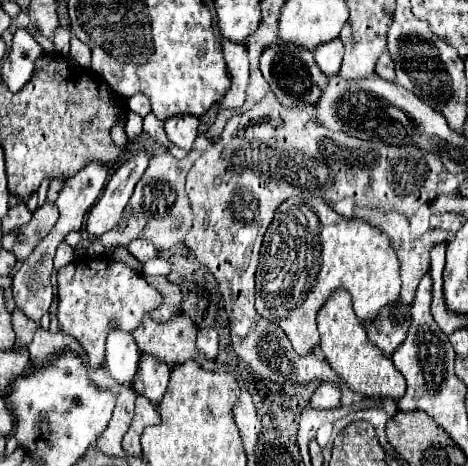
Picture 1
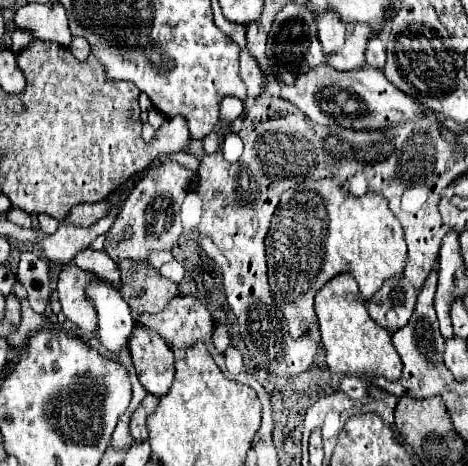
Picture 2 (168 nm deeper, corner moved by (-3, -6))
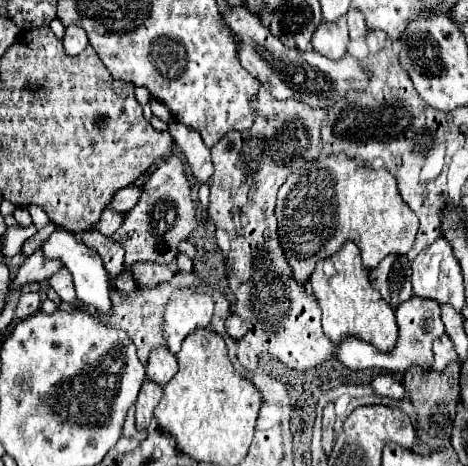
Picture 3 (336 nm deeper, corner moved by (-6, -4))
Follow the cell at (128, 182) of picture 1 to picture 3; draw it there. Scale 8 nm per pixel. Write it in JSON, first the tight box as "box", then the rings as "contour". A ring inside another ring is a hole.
{"box":[6,250,62,302],"contour":[[[36,250],[32,256],[28,256],[28,258],[24,260],[24,264],[20,266],[16,278],[12,278],[12,282],[10,282],[10,286],[8,286],[6,302],[10,300],[10,294],[16,292],[16,290],[22,290],[24,284],[48,280],[58,268],[62,268],[62,264],[60,264],[58,260],[46,260],[46,258],[42,256],[42,252]]]}

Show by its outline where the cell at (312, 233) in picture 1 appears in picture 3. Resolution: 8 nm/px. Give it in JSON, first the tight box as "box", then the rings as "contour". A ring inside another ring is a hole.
{"box":[276,154,418,282],"contour":[[[320,154],[314,160],[308,160],[300,172],[294,172],[288,176],[284,186],[278,192],[278,204],[276,204],[276,218],[278,218],[278,234],[282,242],[282,250],[288,258],[288,264],[298,278],[298,282],[306,282],[310,278],[310,272],[314,270],[318,260],[328,258],[334,254],[344,242],[352,240],[362,252],[362,262],[364,268],[372,270],[376,268],[382,258],[388,254],[406,254],[416,238],[418,232],[418,218],[416,214],[408,208],[408,204],[402,200],[396,178],[386,170],[380,168],[378,172],[358,164],[354,158],[346,154]]]}

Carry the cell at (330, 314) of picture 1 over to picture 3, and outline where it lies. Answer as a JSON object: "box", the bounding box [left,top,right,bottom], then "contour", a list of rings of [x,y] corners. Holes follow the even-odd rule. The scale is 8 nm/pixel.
{"box":[310,242,398,350],"contour":[[[346,242],[338,254],[318,262],[310,274],[310,284],[314,296],[320,300],[322,326],[326,336],[338,344],[346,334],[354,334],[378,350],[392,350],[398,338],[398,326],[394,318],[394,308],[372,288],[368,280],[368,270],[362,266],[360,250],[354,242]]]}

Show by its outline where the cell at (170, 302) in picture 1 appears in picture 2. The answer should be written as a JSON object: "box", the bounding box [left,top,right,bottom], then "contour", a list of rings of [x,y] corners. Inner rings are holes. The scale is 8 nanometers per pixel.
{"box":[117,260,177,316],"contour":[[[121,260],[117,262],[121,272],[121,296],[131,306],[135,316],[161,312],[177,294],[177,284],[159,276],[147,262]]]}

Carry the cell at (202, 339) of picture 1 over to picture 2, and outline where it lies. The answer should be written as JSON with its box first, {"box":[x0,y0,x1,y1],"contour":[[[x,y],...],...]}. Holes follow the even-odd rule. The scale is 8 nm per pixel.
{"box":[213,326,229,354],"contour":[[[215,326],[215,330],[213,330],[213,346],[221,354],[227,350],[227,346],[229,346],[229,334],[227,334],[225,326]]]}

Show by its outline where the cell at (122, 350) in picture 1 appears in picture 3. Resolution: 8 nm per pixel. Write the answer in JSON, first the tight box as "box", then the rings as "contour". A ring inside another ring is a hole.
{"box":[40,228,112,314],"contour":[[[56,228],[56,230],[40,244],[40,248],[42,248],[42,254],[44,254],[46,258],[50,258],[50,260],[60,260],[62,266],[66,266],[66,268],[70,270],[70,274],[72,274],[72,278],[74,278],[76,296],[78,296],[84,304],[88,304],[92,310],[102,312],[102,314],[110,312],[112,302],[110,302],[108,290],[110,290],[112,282],[110,282],[108,272],[104,270],[104,264],[102,264],[100,256],[96,254],[96,250],[88,248],[74,232],[68,232],[68,230],[62,230],[62,228]]]}

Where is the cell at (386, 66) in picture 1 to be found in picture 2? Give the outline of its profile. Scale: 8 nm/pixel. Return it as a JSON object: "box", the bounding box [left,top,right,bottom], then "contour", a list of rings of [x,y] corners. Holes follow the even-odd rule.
{"box":[365,38,387,70],"contour":[[[375,38],[375,40],[369,42],[365,56],[367,56],[367,64],[371,68],[379,68],[379,70],[385,68],[385,58],[387,56],[385,56],[385,46],[383,46],[383,42],[379,38]]]}

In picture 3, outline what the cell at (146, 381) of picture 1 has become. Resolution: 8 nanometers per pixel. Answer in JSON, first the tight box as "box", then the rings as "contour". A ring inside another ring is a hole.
{"box":[146,348,178,386],"contour":[[[158,348],[150,354],[150,360],[148,360],[148,366],[146,366],[146,376],[164,386],[166,382],[170,382],[170,378],[176,374],[178,370],[178,364],[176,364],[176,356],[170,354],[166,348]]]}

